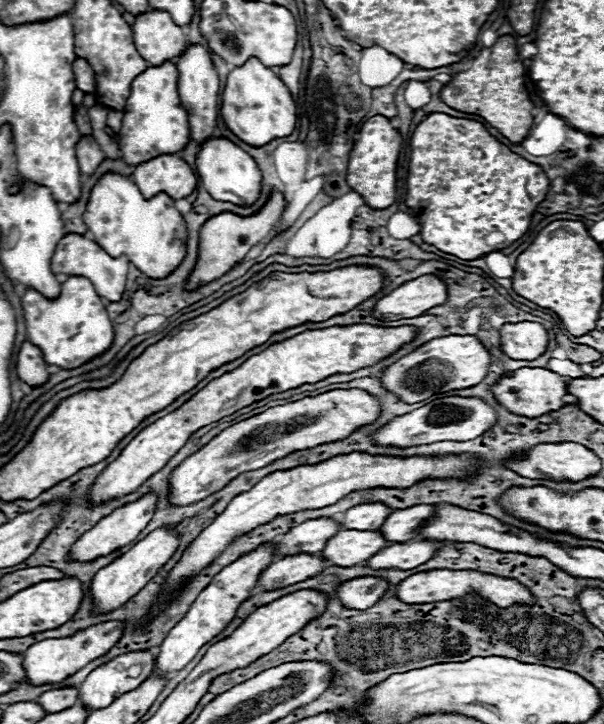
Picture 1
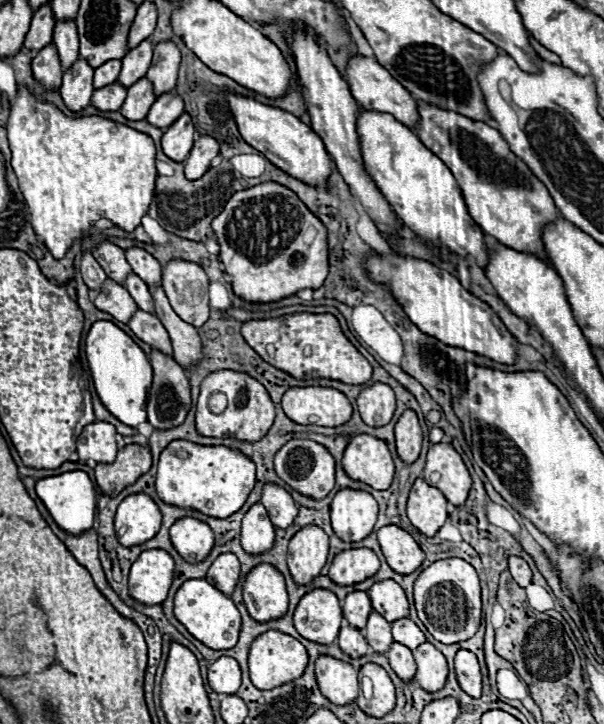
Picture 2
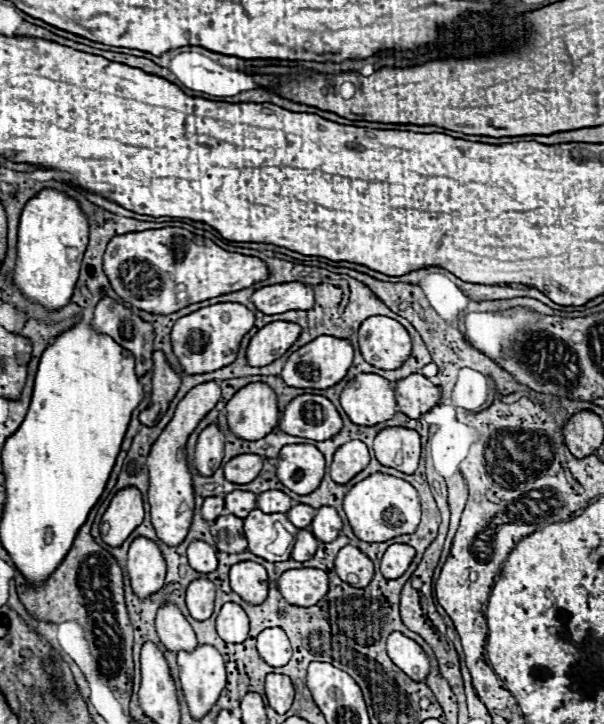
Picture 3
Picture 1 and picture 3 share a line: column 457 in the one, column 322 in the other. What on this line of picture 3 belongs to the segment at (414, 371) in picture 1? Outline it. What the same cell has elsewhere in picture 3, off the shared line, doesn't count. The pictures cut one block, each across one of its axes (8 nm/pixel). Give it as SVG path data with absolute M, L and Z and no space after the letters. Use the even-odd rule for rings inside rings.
M318 336L316 340L308 342L306 346L296 350L288 358L280 376L288 386L294 386L294 388L324 390L324 388L330 388L330 386L338 384L342 378L346 378L346 374L352 366L352 360L354 360L354 348L348 340L334 338L334 336Z

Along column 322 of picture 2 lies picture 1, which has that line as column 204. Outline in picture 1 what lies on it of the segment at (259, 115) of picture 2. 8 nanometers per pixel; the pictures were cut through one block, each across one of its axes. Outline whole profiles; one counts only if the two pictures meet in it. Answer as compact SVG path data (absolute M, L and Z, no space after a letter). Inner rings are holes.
M210 138L206 144L202 144L196 160L196 174L204 190L214 200L232 202L236 206L252 206L260 198L262 174L258 164L242 148L226 138Z

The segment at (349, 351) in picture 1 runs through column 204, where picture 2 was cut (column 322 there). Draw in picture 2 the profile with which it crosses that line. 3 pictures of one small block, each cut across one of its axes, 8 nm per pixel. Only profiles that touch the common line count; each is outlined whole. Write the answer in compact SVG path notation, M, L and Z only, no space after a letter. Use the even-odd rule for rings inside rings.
M292 386L282 396L282 408L298 424L340 426L350 420L350 400L326 386Z

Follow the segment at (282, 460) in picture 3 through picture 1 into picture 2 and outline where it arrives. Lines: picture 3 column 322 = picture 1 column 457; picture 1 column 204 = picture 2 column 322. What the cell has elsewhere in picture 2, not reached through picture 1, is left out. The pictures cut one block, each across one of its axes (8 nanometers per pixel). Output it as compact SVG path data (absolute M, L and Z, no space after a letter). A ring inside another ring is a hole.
M320 526L300 528L288 544L288 568L296 584L310 584L326 564L328 534Z

